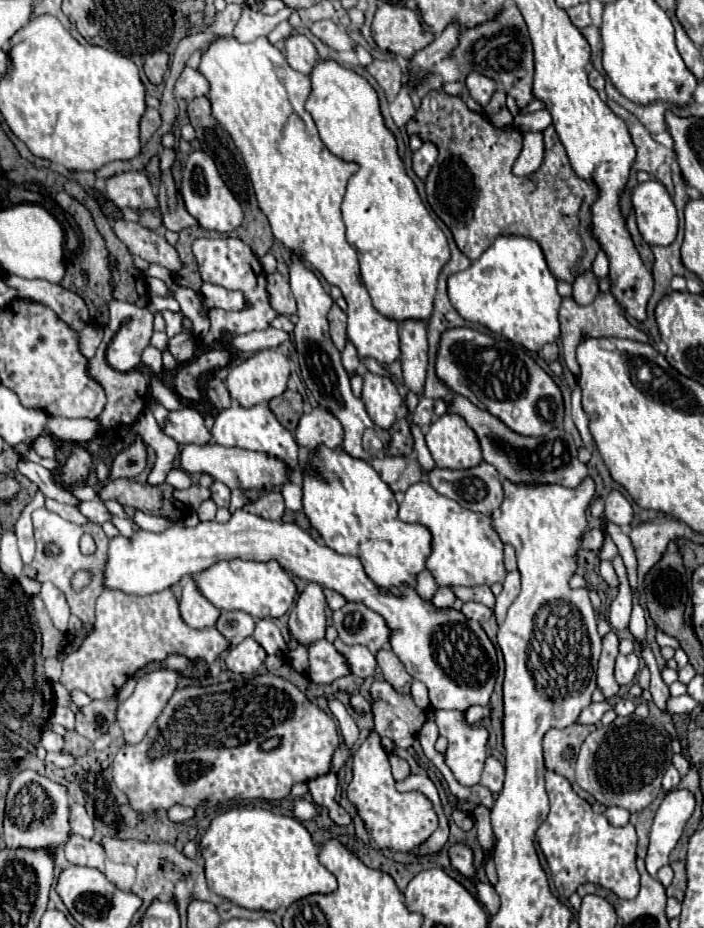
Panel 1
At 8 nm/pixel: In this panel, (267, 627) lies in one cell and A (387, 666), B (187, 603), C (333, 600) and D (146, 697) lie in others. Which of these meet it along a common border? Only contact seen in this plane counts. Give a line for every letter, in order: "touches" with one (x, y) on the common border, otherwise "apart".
A: apart
B: apart
C: apart
D: apart

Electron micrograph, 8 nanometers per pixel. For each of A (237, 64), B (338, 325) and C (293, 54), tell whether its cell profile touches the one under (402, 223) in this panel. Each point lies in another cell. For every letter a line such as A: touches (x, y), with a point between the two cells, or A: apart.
A: touches (342, 201)
B: apart
C: touches (314, 66)

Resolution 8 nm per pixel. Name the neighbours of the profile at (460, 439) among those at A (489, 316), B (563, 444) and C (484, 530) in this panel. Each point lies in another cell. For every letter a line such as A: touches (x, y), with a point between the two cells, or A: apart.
A: apart
B: touches (472, 430)
C: apart

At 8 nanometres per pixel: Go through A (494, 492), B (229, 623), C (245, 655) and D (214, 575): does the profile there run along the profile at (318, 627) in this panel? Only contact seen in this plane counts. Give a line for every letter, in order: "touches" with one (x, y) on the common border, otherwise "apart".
A: apart
B: apart
C: apart
D: touches (292, 605)

